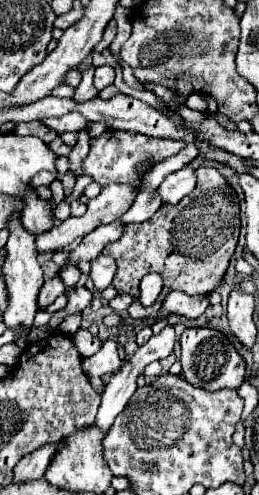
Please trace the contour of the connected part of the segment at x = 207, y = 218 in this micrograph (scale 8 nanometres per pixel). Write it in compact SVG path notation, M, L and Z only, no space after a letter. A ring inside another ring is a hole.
M214 166L196 170L196 188L178 204L164 204L142 224L126 224L118 242L104 246L102 254L112 256L118 264L114 288L118 294L130 294L134 302L128 308L132 318L146 318L160 310L162 298L170 290L182 290L190 296L206 296L224 284L230 258L236 250L240 234L240 208L234 190ZM148 272L158 272L164 278L164 288L152 306L140 304L140 280Z

